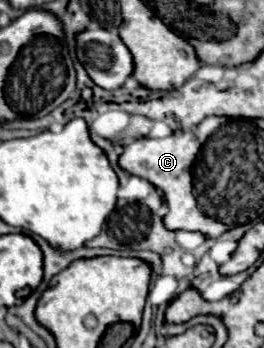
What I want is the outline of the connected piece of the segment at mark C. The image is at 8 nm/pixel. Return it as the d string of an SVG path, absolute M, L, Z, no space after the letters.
M209 116L191 132L175 132L167 138L139 138L125 146L119 158L121 168L133 176L149 180L153 186L165 192L169 212L163 222L169 230L193 230L205 234L207 238L219 238L223 232L227 232L227 224L219 224L219 220L211 220L211 216L203 216L203 212L199 212L199 204L195 204L195 192L191 192L195 160L199 160L203 144L207 144L207 140L215 136L215 132L223 132L223 124L227 124L227 116Z

